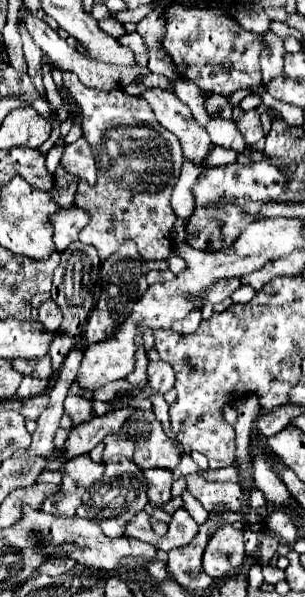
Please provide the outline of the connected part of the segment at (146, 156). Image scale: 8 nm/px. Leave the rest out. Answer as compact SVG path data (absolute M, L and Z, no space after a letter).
M63 73L63 85L73 95L77 105L81 107L81 127L83 137L89 141L95 165L97 165L97 183L89 185L87 181L81 181L75 193L75 207L85 211L91 221L89 225L79 233L79 241L93 245L99 253L99 259L105 261L125 239L135 239L139 245L139 251L145 261L165 261L173 249L171 241L171 227L175 223L175 213L171 209L171 191L179 179L181 163L183 163L183 151L179 147L179 141L169 131L163 131L159 123L155 123L155 115L149 107L149 103L139 95L129 95L123 89L89 89L73 73Z

